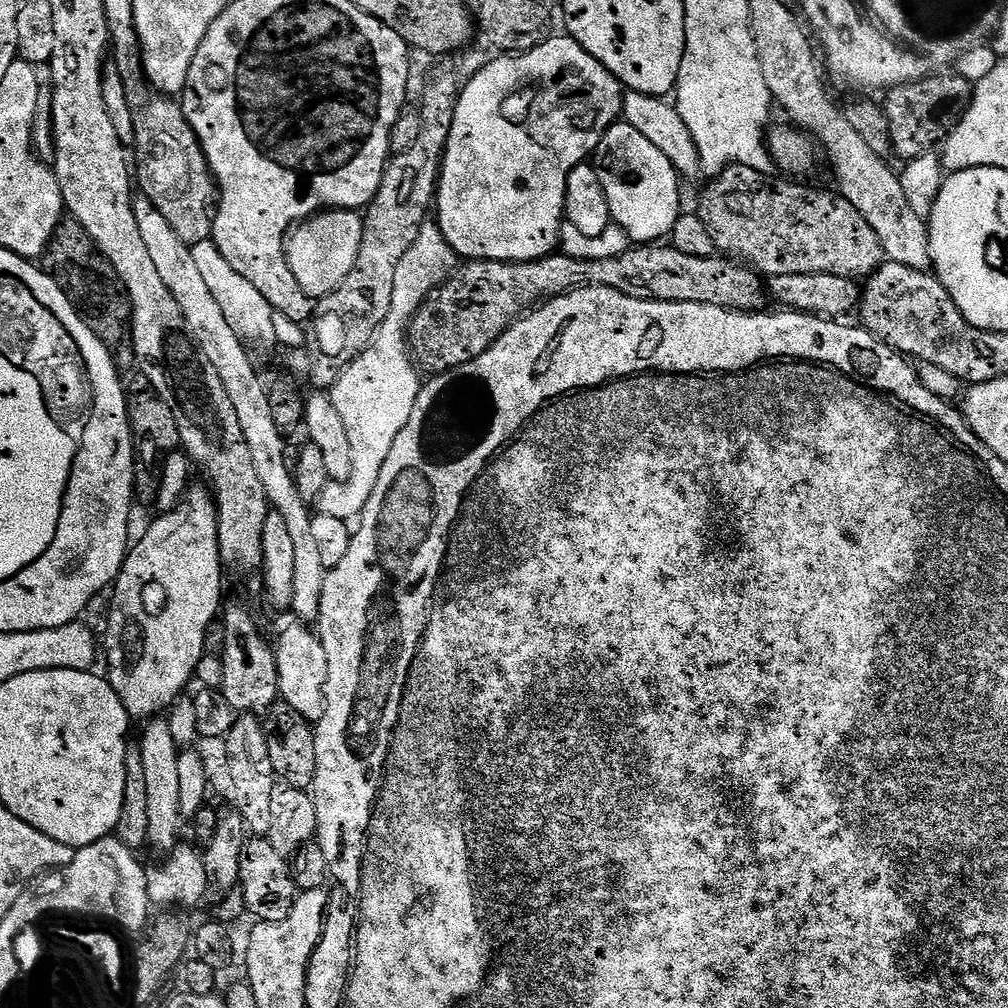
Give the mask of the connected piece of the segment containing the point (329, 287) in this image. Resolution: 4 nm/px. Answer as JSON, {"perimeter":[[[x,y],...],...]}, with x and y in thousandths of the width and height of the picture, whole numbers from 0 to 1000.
{"perimeter":[[[317,208],[305,218],[293,223],[292,229],[284,238],[286,263],[292,278],[300,286],[300,290],[309,298],[325,294],[341,280],[346,267],[355,260],[355,248],[359,244],[362,215],[353,208]]]}

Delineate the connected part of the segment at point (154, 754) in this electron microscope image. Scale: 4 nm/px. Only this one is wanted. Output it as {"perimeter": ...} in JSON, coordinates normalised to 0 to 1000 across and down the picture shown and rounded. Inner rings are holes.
{"perimeter":[[[148,713],[142,722],[143,727],[139,730],[137,741],[141,748],[141,768],[145,771],[145,805],[149,811],[147,837],[160,841],[160,846],[166,847],[177,836],[175,828],[178,827],[181,816],[177,800],[177,752],[181,743],[174,738],[166,713]]]}

